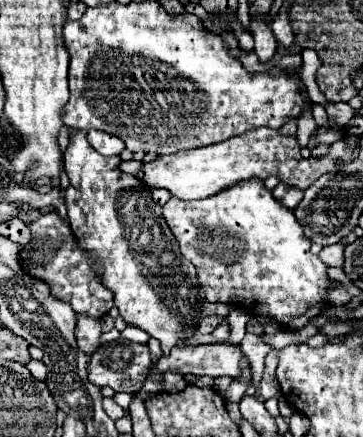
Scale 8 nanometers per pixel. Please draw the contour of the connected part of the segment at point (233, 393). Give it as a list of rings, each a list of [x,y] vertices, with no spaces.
[[[245,356],[241,363],[242,375],[234,379],[226,391],[223,393],[224,400],[227,403],[239,403],[246,390],[252,385],[250,379],[250,363]]]

